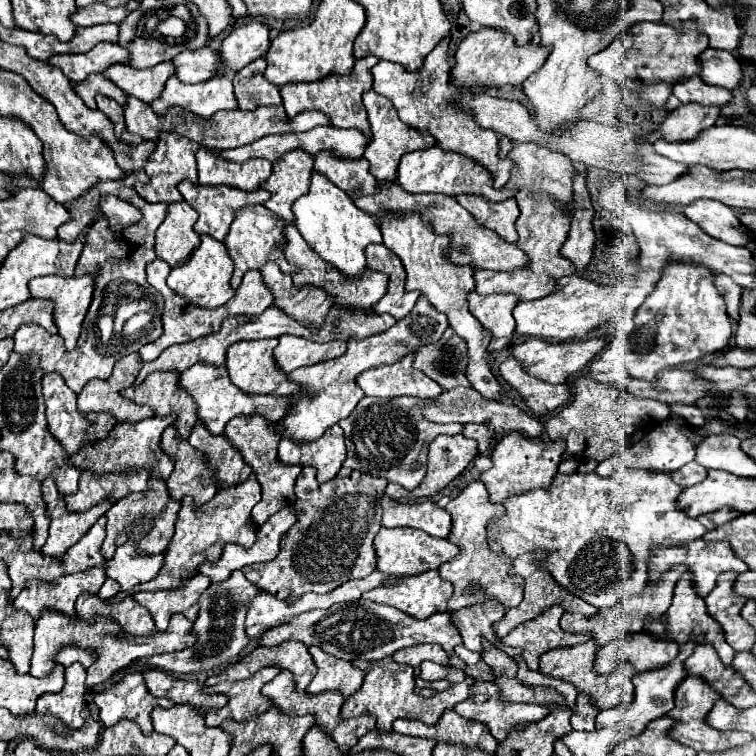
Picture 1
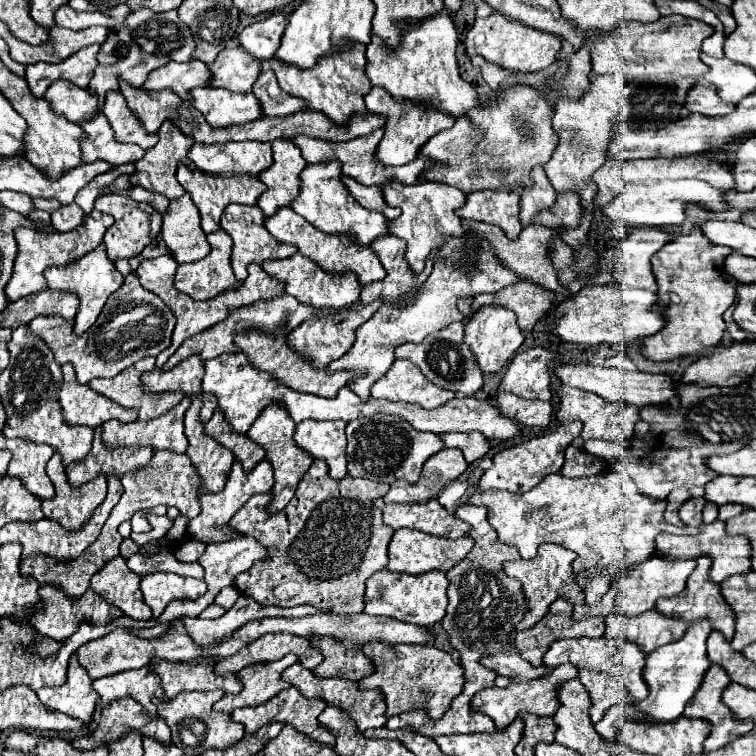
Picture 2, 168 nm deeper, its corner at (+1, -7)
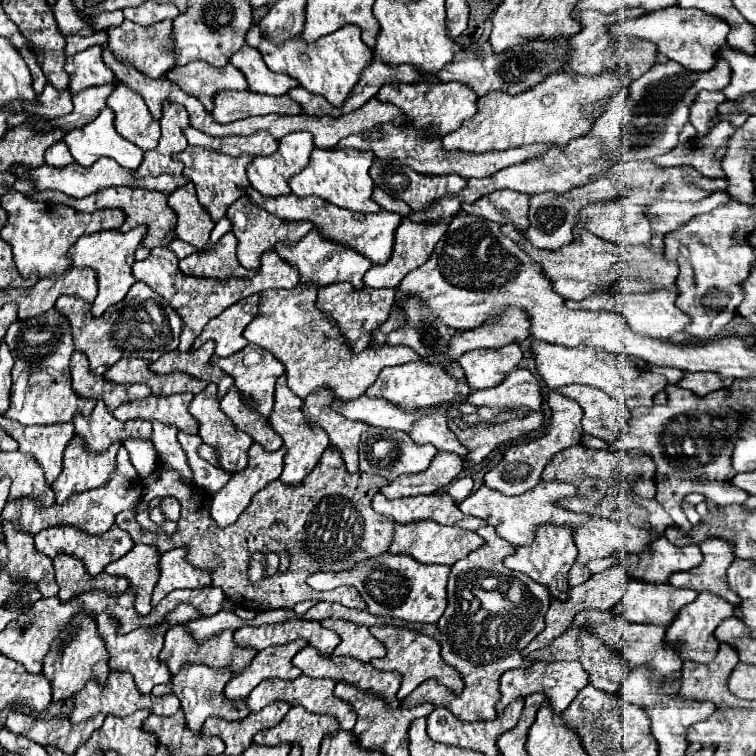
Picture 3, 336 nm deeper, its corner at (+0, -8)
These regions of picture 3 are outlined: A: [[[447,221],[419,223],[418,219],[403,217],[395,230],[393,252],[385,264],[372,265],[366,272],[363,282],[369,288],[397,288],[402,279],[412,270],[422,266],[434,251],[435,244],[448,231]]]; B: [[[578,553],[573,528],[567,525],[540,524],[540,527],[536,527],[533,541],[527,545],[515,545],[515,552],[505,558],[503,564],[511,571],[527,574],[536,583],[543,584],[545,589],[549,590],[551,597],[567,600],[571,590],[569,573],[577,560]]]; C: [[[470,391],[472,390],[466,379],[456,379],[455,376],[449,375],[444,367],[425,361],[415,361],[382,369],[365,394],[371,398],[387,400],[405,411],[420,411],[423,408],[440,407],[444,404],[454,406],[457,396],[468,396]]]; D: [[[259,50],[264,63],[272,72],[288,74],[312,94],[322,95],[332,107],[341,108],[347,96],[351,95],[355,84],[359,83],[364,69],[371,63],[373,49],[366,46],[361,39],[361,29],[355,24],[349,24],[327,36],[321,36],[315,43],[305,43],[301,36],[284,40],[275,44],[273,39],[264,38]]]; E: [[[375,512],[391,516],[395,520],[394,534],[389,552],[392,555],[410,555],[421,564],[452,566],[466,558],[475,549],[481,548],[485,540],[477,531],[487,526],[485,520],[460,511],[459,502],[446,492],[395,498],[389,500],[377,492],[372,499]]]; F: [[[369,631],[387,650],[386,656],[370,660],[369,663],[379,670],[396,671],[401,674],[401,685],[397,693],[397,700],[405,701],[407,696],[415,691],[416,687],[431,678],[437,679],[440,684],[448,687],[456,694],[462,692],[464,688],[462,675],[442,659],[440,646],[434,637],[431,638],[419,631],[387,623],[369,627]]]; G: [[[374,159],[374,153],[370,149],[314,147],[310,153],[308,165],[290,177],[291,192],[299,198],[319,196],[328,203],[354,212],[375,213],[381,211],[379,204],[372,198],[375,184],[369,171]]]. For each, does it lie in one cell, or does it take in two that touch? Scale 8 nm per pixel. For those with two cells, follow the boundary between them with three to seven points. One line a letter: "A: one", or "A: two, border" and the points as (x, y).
A: one
B: one
C: one
D: one
E: two, border (395, 523), (407, 523), (428, 518), (443, 525), (458, 525), (476, 532)
F: one
G: one

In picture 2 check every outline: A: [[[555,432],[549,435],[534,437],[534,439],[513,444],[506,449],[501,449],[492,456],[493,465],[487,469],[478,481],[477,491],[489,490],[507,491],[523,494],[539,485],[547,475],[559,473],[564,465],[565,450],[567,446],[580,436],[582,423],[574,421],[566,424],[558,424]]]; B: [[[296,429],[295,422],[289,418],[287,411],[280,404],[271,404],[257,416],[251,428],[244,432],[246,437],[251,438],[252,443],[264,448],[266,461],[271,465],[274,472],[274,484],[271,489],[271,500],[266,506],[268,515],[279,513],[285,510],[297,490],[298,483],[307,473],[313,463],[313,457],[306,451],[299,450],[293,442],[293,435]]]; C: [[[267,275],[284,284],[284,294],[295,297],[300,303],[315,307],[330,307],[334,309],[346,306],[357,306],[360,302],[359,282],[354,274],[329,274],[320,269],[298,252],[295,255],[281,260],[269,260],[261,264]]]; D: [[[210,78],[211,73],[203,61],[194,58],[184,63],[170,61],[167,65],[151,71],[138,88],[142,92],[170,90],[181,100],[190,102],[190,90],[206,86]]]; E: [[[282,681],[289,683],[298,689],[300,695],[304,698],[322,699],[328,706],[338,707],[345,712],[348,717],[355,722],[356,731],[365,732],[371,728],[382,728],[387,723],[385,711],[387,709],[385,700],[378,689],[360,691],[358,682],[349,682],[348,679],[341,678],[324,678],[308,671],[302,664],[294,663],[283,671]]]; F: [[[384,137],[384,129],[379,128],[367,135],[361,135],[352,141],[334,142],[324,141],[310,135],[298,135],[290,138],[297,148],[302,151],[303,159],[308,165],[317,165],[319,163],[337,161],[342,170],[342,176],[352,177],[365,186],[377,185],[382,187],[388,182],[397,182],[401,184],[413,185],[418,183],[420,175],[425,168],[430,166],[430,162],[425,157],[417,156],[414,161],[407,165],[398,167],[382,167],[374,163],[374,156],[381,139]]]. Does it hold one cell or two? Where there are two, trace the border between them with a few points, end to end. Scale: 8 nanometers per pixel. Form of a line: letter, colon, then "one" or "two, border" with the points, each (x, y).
A: one
B: one
C: one
D: one
E: one
F: one

